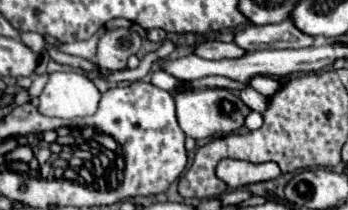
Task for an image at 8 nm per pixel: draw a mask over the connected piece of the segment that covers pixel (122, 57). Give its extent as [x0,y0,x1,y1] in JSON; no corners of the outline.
[98,29,142,71]

